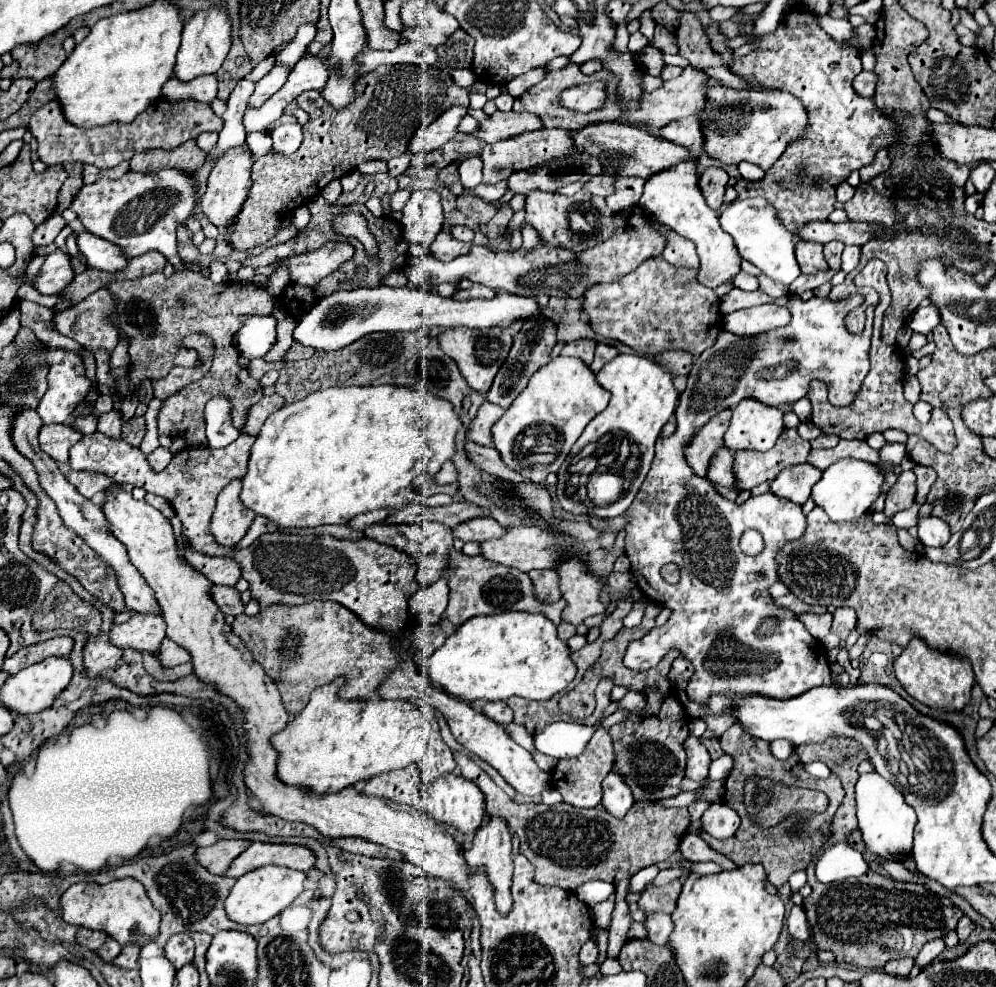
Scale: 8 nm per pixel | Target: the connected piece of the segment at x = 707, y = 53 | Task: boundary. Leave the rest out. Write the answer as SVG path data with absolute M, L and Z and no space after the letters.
M685 12L681 18L681 24L677 28L677 44L679 44L679 56L687 58L689 64L695 68L709 68L723 64L721 58L711 50L697 16L691 12Z

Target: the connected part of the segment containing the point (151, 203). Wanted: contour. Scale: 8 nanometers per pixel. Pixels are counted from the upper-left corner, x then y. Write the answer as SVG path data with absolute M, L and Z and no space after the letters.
M165 168L153 176L127 172L119 180L101 178L97 184L83 186L77 194L77 200L73 200L71 210L77 214L89 234L119 246L127 260L157 250L177 272L181 272L185 268L177 254L175 230L189 218L195 206L195 190L195 180L191 176L185 180L185 176L173 168Z

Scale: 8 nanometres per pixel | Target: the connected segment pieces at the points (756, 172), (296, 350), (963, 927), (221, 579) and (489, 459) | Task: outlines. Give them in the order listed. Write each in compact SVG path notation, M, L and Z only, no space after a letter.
M741 162L739 166L739 172L741 172L741 178L743 180L749 180L749 182L759 182L765 178L765 170L761 170L759 166L755 164L749 164L749 162Z
M293 344L293 346L291 346L291 350L287 352L285 360L303 360L303 358L313 356L313 354L315 354L315 352L313 352L313 348L301 348L299 344Z
M961 918L959 920L959 924L957 924L957 936L959 936L961 944L969 938L969 934L973 932L973 928L975 928L975 924L971 922L971 918Z
M185 544L185 556L187 562L197 568L203 576L207 576L213 584L225 584L225 586L235 586L237 580L241 578L239 574L239 564L233 558L215 558L215 556L199 556L191 552L189 544Z
M465 442L465 452L467 452L467 458L473 466L477 466L479 470L487 472L487 474L493 474L497 478L503 478L503 480L513 480L517 482L517 474L509 472L509 468L505 468L505 464L501 464L501 456L497 456L497 450L491 448L491 446L477 446L473 442Z

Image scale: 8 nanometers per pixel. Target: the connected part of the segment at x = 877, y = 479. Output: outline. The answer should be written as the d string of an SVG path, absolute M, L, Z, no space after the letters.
M839 460L833 466L829 466L823 472L823 478L813 486L811 498L815 500L817 506L821 506L831 520L845 522L845 520L855 520L861 514L865 514L871 504L877 500L883 484L883 474L879 472L879 466L861 462L861 460Z

